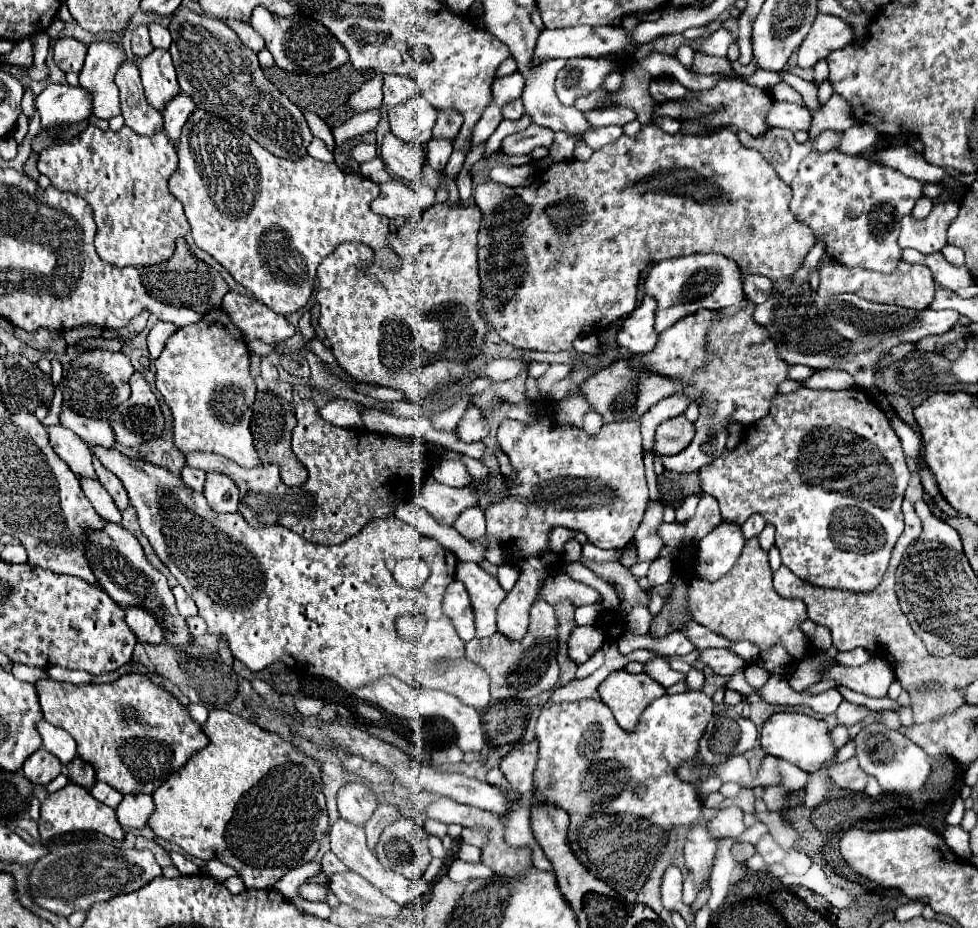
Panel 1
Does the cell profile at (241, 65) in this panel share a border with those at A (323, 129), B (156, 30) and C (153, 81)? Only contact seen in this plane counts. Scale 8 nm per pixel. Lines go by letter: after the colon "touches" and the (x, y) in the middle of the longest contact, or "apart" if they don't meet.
A: touches (306, 122)
B: touches (170, 36)
C: touches (174, 68)

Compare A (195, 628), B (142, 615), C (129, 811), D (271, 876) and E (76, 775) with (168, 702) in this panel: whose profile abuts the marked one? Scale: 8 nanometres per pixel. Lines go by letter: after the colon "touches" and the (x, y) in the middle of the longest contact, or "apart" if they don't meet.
A: apart
B: apart
C: touches (137, 794)
D: touches (186, 761)
E: touches (90, 764)

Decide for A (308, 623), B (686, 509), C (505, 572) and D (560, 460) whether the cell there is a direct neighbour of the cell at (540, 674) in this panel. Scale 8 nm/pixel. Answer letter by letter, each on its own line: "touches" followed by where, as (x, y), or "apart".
A: touches (478, 666)
B: apart
C: apart
D: touches (528, 620)

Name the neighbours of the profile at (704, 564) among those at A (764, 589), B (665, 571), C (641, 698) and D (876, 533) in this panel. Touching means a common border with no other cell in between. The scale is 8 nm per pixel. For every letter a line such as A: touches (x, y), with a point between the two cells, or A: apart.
A: touches (723, 574)
B: apart
C: apart
D: touches (730, 521)

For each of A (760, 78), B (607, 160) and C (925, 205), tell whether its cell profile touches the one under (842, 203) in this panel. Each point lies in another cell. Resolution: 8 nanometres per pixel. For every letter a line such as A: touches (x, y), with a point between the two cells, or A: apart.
A: apart
B: touches (797, 218)
C: touches (915, 204)

